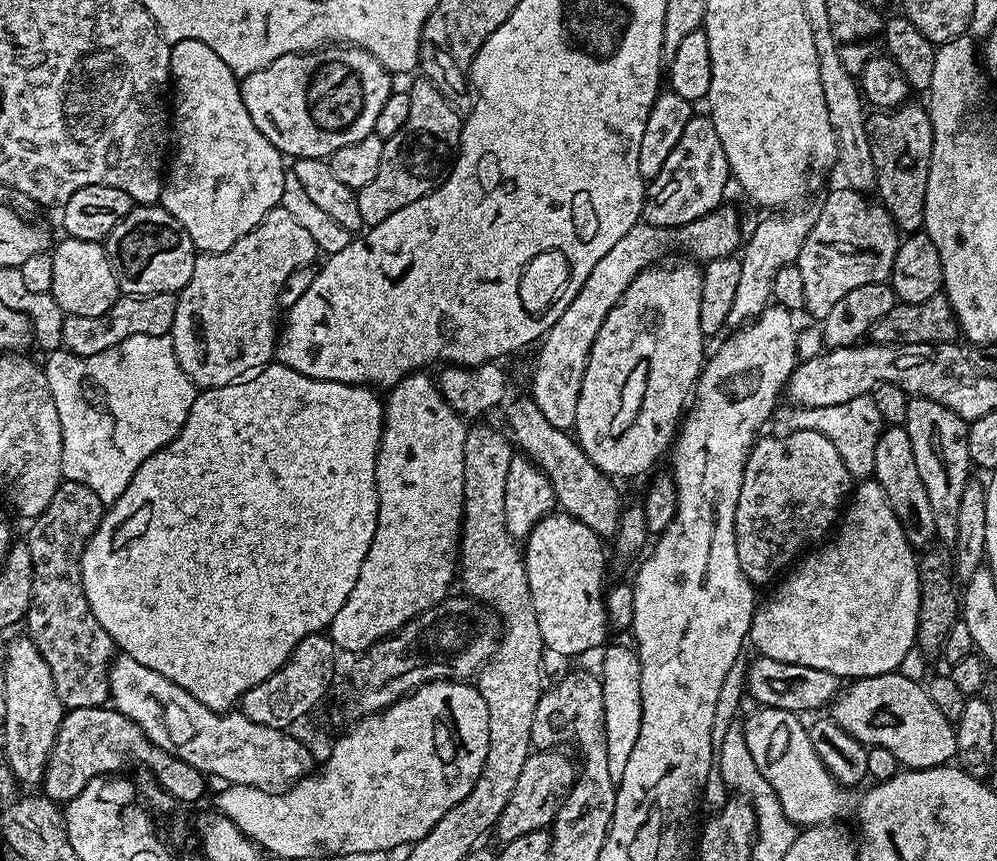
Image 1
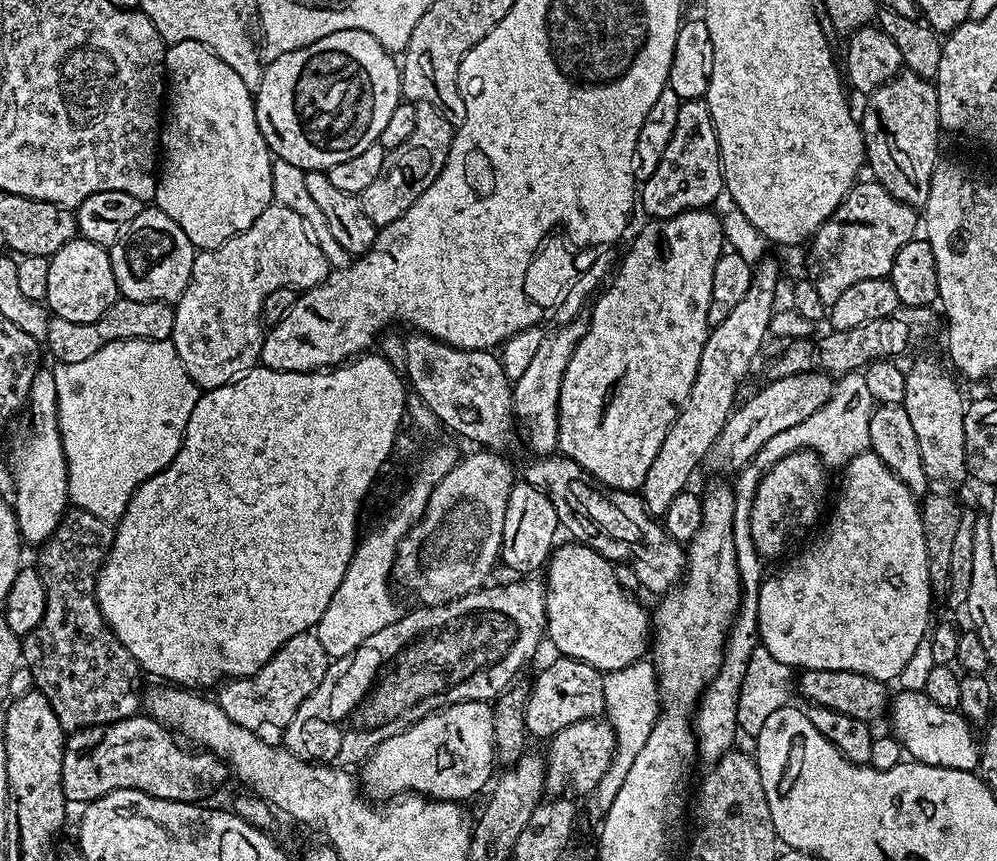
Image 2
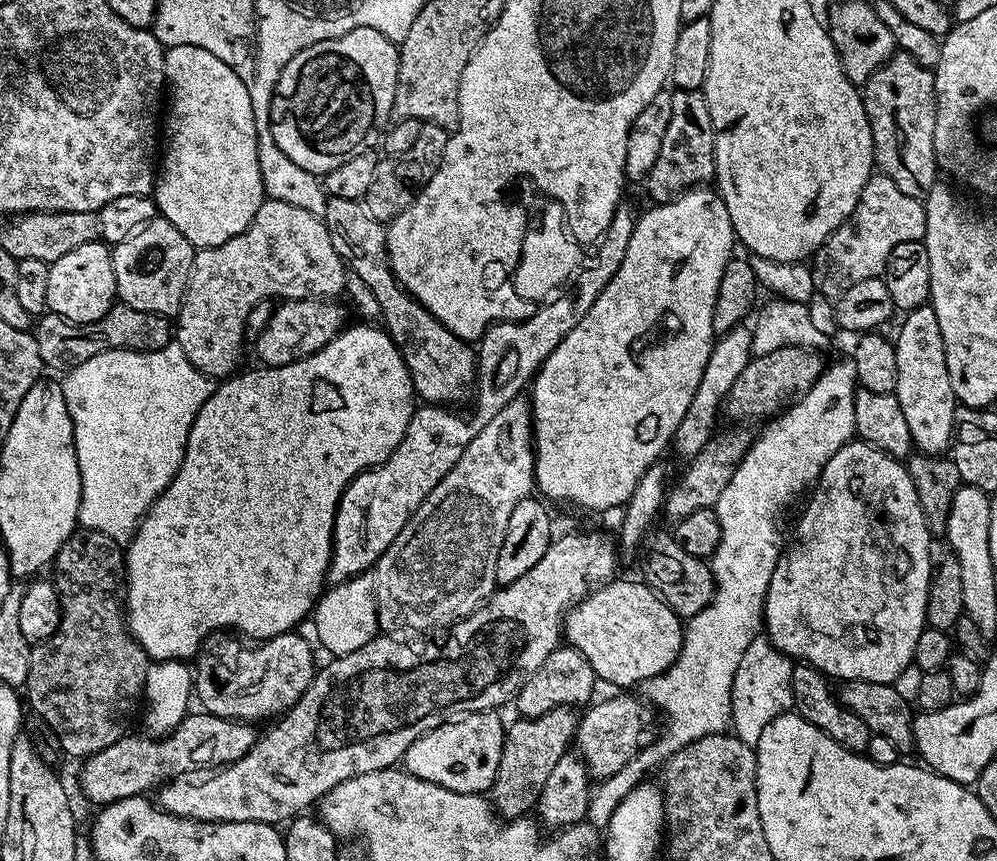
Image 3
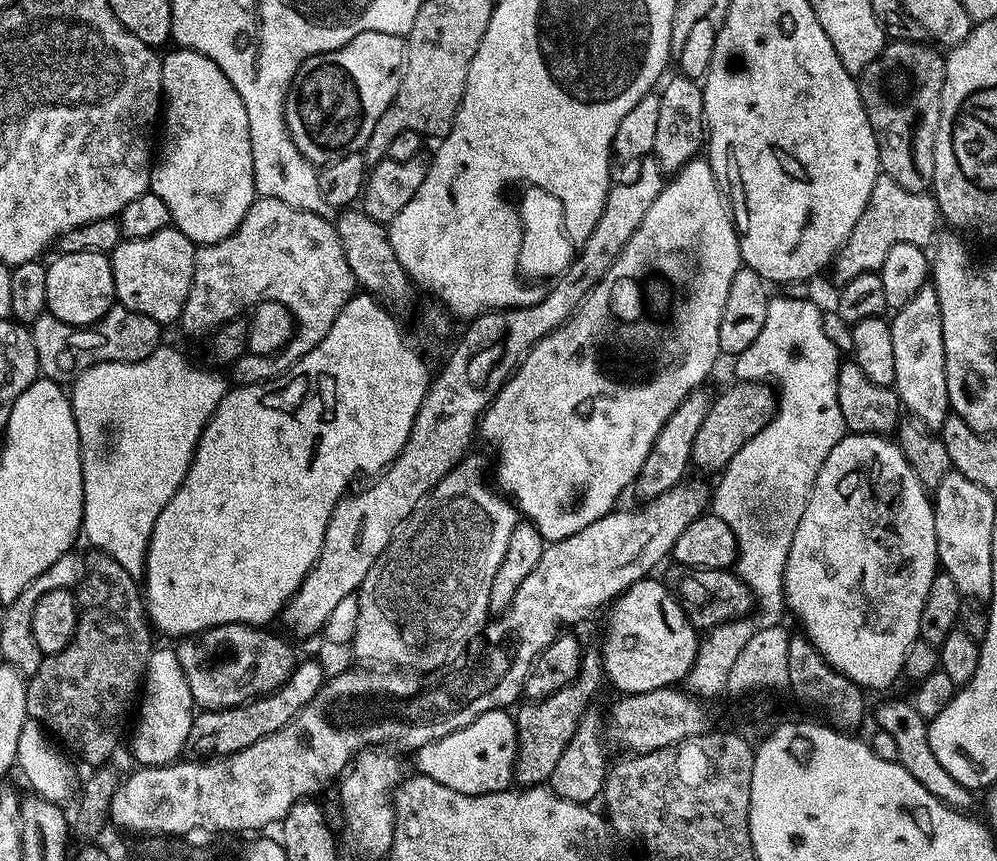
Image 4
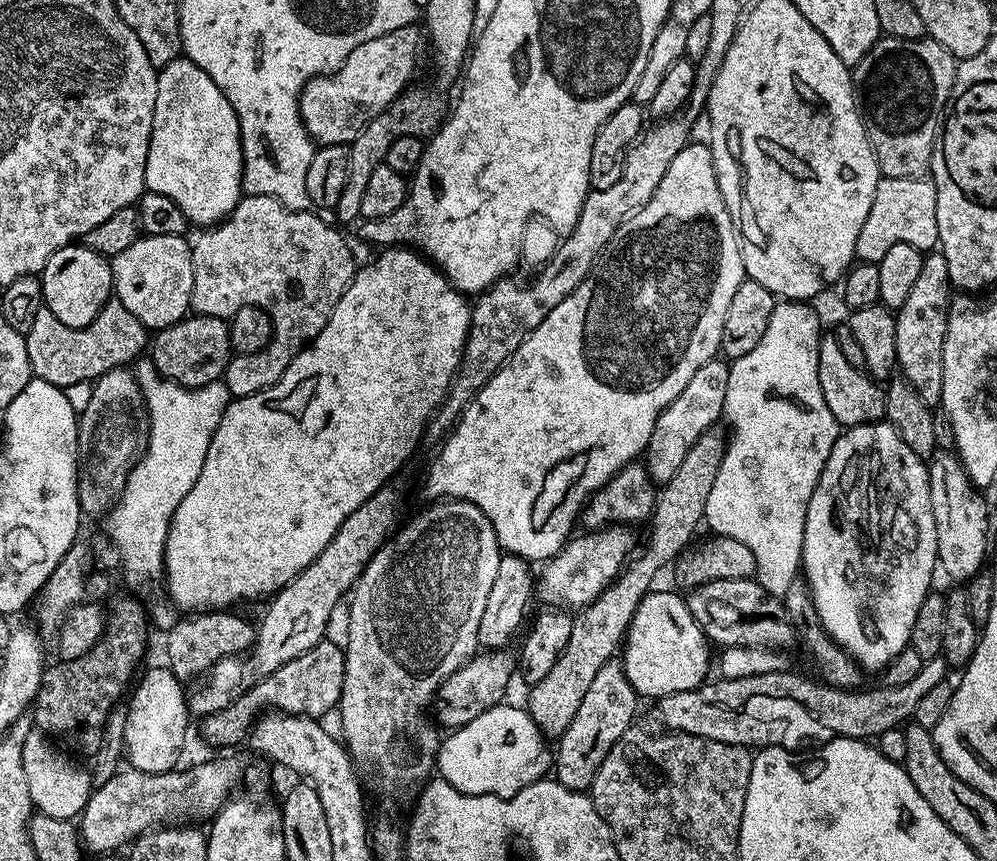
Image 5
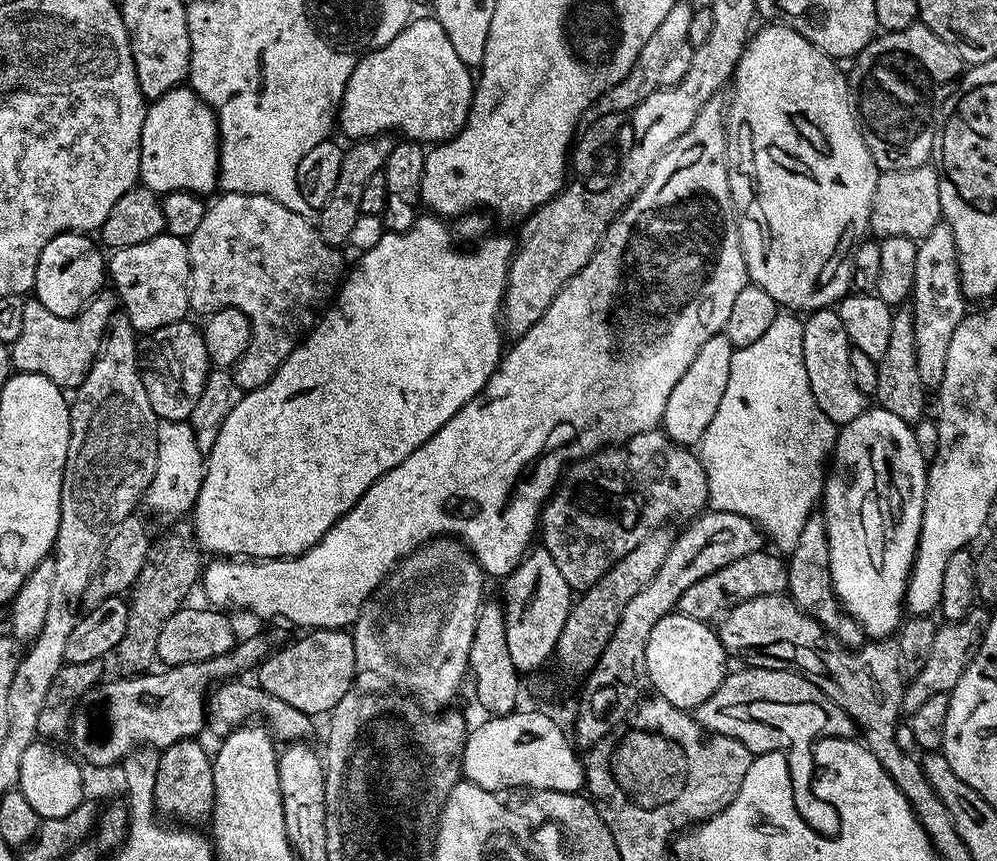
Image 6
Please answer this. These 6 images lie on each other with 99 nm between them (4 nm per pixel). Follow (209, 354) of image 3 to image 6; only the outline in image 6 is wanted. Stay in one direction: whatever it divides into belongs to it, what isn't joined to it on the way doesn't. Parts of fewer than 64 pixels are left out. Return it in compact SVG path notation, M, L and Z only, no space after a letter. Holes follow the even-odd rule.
M224 192L217 195L216 201L211 201L206 210L206 218L202 218L202 223L198 225L198 230L194 230L194 234L188 237L186 243L188 246L188 302L193 313L204 312L203 314L211 314L222 310L223 308L233 308L240 310L242 314L246 314L246 318L252 327L252 337L250 338L250 346L246 350L246 354L241 360L237 360L231 369L234 382L238 384L243 393L252 392L256 388L266 386L266 382L270 382L274 378L276 371L282 366L282 362L286 362L286 358L300 344L300 341L308 335L316 326L317 320L324 315L326 309L331 305L345 275L346 264L344 268L344 256L339 247L327 244L320 237L319 227L315 223L312 224L300 212L295 212L292 208L287 208L287 203L275 200L269 196L259 196L258 194L242 194L241 192Z

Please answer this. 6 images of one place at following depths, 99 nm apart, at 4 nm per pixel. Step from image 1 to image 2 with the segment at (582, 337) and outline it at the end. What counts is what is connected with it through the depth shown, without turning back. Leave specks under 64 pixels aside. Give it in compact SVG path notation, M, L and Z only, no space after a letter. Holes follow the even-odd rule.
M577 318L557 327L553 336L552 333L545 335L542 346L538 346L538 351L530 362L530 367L522 373L522 378L515 380L512 385L512 411L519 427L520 424L524 427L536 454L548 454L557 447L560 383L566 374L566 366L570 366L570 358L587 329L587 323Z

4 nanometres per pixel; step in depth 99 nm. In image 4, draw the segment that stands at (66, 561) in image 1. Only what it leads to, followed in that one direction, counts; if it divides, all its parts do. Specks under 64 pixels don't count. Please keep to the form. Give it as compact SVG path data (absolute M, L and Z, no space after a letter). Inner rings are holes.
M96 554L93 555L93 557L93 560L90 560L90 563L87 565L84 579L80 581L74 592L77 611L76 633L72 635L72 641L70 641L67 646L62 650L58 650L58 654L45 656L41 659L38 670L28 680L28 693L26 694L26 710L28 711L29 717L32 717L39 722L44 729L47 729L77 761L85 760L86 763L90 764L89 766L105 764L116 756L114 754L116 747L120 744L120 735L124 732L124 723L128 720L128 711L130 711L131 708L133 711L134 705L137 703L138 693L141 691L144 682L144 671L146 670L148 659L154 647L154 641L152 641L154 632L150 627L141 585L130 574L126 574L126 570L122 570L122 566L118 566L118 562L114 562L114 558L103 554Z

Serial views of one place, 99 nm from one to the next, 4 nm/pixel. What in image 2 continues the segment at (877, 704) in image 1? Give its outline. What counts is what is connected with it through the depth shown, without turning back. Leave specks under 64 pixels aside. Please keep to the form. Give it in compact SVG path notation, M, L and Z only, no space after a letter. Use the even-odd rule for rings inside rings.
M900 692L891 697L890 717L897 740L905 753L917 764L942 766L950 770L973 771L980 763L981 745L975 736L973 725L969 724L959 711L934 710L930 698L923 694L905 696Z

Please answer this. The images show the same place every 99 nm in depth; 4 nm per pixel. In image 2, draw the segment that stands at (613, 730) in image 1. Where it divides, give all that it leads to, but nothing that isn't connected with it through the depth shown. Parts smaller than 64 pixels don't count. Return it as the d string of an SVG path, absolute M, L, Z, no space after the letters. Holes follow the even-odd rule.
M639 659L622 670L607 672L603 675L603 700L605 719L615 732L616 752L612 755L611 765L607 767L601 782L593 792L596 806L600 812L608 811L613 805L615 795L626 779L627 771L638 758L642 746L646 744L650 730L659 716L659 677L651 661Z

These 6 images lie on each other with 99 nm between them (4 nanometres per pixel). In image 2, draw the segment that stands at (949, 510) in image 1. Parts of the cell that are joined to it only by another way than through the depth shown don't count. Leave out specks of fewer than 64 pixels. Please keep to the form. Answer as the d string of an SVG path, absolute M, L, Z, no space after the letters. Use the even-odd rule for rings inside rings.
M920 356L912 365L907 365L904 373L906 398L903 405L906 414L910 414L911 424L914 425L918 450L922 454L922 466L929 481L941 480L944 484L956 484L966 476L963 442L966 399L960 393L959 386L952 381L953 373L945 368L932 356Z

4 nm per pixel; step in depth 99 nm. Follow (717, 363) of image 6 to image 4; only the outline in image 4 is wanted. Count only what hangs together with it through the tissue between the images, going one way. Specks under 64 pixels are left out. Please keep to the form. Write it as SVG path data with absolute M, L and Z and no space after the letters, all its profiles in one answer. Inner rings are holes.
M704 390L691 392L663 424L663 428L659 431L658 438L655 439L654 446L651 447L650 454L646 456L632 487L632 494L635 494L639 503L653 500L658 494L665 493L666 490L672 489L685 479L687 475L685 472L691 465L693 440L697 437L698 429L702 426L712 401L713 397L709 394L707 396Z

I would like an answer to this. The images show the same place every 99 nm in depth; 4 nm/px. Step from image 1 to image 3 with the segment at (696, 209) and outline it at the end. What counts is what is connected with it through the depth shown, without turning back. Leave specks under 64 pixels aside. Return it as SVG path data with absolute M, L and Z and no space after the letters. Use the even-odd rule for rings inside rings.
M685 88L673 91L670 126L666 126L666 135L662 137L662 150L658 150L658 162L654 162L654 170L650 170L646 181L648 192L656 204L677 200L684 192L707 185L715 177L715 137L703 91L691 92Z

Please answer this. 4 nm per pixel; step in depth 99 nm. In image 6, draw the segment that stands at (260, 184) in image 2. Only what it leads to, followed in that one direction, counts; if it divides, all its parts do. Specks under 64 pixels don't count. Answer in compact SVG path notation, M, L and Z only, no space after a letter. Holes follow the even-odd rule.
M181 86L170 90L159 99L147 105L142 122L142 142L140 143L140 179L143 187L157 194L182 190L197 194L215 193L220 175L220 128L216 124L216 114L208 103L191 87Z

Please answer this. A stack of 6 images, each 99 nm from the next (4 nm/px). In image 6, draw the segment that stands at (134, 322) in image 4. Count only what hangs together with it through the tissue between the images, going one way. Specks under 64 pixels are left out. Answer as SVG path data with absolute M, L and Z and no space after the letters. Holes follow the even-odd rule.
M112 290L97 292L96 297L79 314L70 318L50 314L50 310L46 310L40 300L25 299L22 335L18 342L10 346L13 369L16 372L42 374L42 378L54 382L61 390L76 390L86 379L91 364L96 360L108 332L108 325L117 312L118 297Z

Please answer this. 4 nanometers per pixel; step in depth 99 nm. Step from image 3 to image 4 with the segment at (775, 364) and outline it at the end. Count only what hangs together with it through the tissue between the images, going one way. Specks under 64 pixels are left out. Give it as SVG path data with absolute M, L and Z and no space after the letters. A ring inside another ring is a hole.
M735 381L733 385L724 389L713 397L709 412L699 427L697 437L691 448L691 467L701 468L704 472L723 473L728 463L762 431L776 414L778 400L775 391L762 382Z

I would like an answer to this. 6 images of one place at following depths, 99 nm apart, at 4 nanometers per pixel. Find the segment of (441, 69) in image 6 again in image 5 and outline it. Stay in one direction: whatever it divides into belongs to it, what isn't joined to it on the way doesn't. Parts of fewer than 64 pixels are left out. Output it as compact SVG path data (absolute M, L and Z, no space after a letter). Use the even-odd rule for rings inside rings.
M401 26L390 34L382 34L382 38L370 38L370 42L362 42L362 46L358 46L351 52L337 72L318 76L304 85L304 91L300 94L300 117L304 129L317 145L351 144L352 139L379 112L388 109L399 98L401 92L409 87L408 79L415 74L416 59L420 56L420 40L422 44L422 32L419 27L417 28Z

